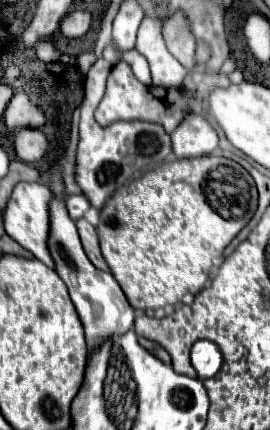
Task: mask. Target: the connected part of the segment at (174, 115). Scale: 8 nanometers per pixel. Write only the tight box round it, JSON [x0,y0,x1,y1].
[94,63,228,131]

